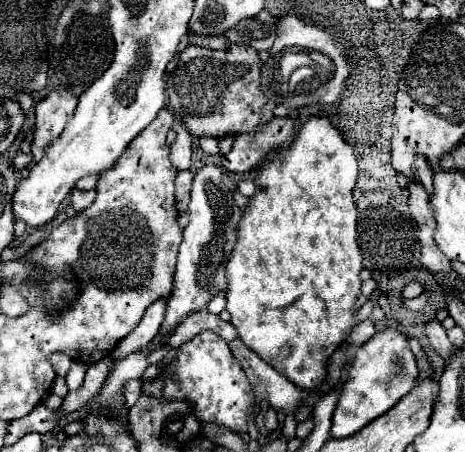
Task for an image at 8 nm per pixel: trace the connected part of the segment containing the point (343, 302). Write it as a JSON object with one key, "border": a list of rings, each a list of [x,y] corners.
{"border":[[[312,116],[309,122],[305,122],[297,134],[297,138],[293,140],[293,144],[289,148],[281,148],[273,158],[269,158],[261,170],[255,176],[255,184],[257,184],[257,194],[251,198],[249,208],[243,212],[243,218],[239,222],[237,228],[237,242],[233,246],[233,252],[229,256],[229,262],[225,266],[227,270],[227,284],[229,284],[229,292],[225,294],[227,298],[227,310],[231,314],[231,324],[235,326],[239,340],[253,350],[259,358],[263,358],[265,362],[269,362],[271,366],[275,366],[285,378],[289,378],[295,386],[303,388],[303,390],[317,390],[321,386],[321,382],[325,382],[325,366],[331,358],[331,354],[347,340],[353,324],[355,324],[355,302],[361,294],[361,254],[359,254],[359,244],[357,244],[357,216],[359,210],[355,206],[353,200],[353,190],[357,184],[357,176],[359,176],[359,160],[355,156],[355,148],[351,144],[345,142],[343,134],[331,124],[327,117]]]}

